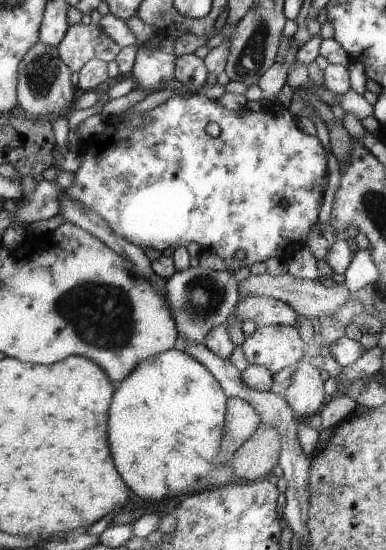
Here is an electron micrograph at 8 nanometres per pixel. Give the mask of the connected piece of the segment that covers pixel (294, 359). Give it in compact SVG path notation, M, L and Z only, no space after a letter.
M294 325L256 327L253 336L241 345L250 365L265 364L279 372L282 368L299 363L307 350L307 344Z

